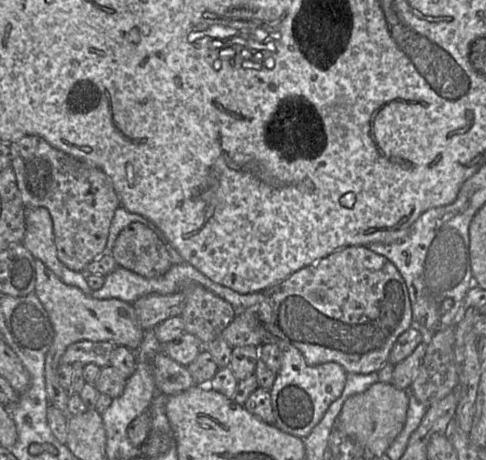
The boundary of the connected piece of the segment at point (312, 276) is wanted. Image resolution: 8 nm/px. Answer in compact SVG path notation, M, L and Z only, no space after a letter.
M354 245L341 248L320 259L316 263L296 271L277 285L265 290L263 292L262 300L255 310L258 318L268 332L296 347L309 366L336 362L340 364L347 373L357 374L370 374L380 370L388 362L390 351L398 337L413 325L412 307L404 278L391 261L383 255L371 251L365 245Z

